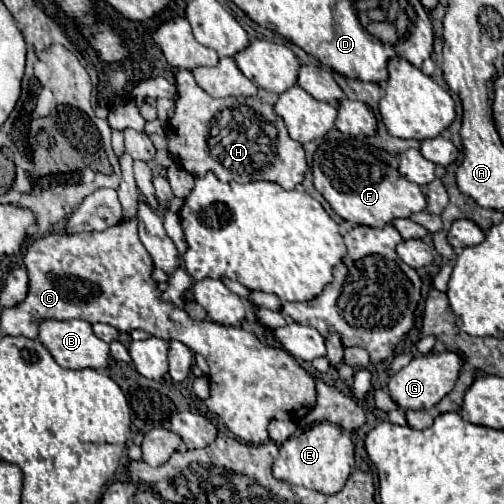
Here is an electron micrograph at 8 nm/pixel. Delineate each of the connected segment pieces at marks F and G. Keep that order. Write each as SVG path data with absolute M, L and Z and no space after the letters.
M356 137L324 139L314 153L312 173L316 191L342 219L354 225L384 227L398 217L410 217L426 209L426 195L398 173L398 159Z
M452 351L416 355L404 369L400 369L398 373L394 373L390 377L388 393L390 393L392 401L404 411L408 411L408 409L412 409L412 411L430 409L454 389L460 367L462 367L462 359L460 359L460 355L456 355Z

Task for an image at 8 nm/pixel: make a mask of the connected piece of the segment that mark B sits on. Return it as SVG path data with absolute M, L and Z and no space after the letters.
M46 319L38 325L38 339L50 351L54 361L66 369L108 369L110 365L110 349L108 343L98 339L88 321L70 319L70 321L54 321Z

